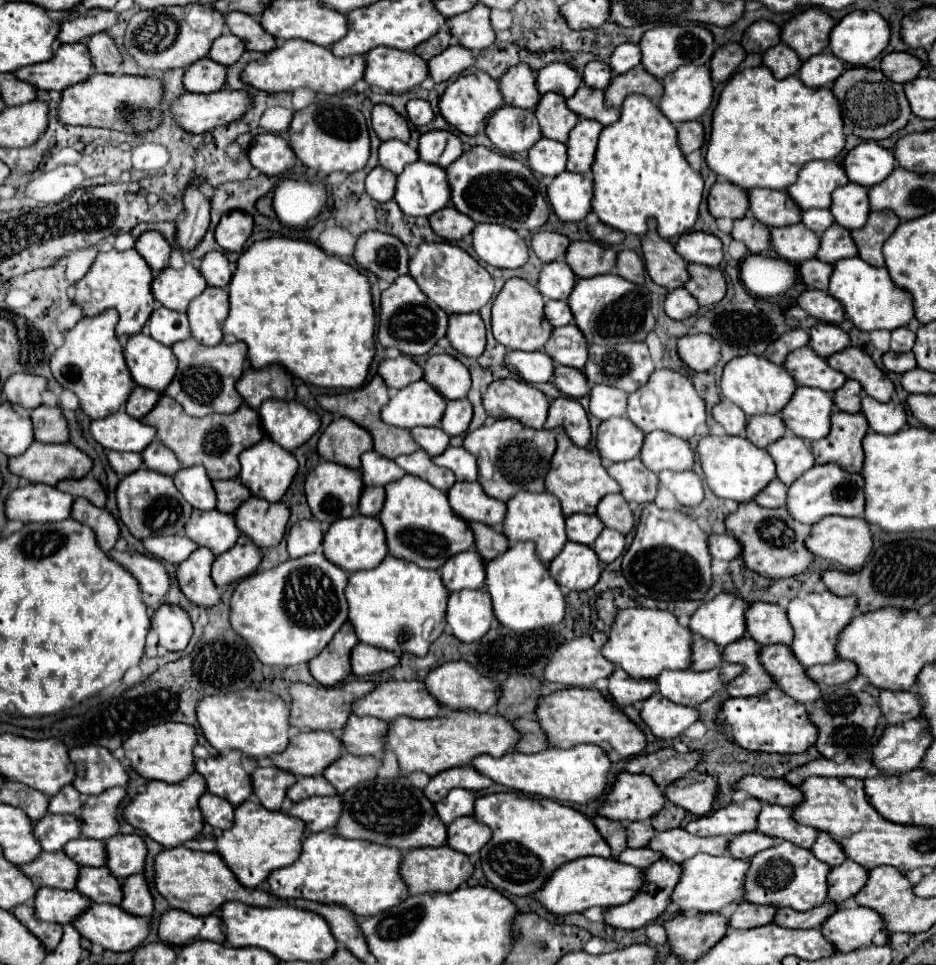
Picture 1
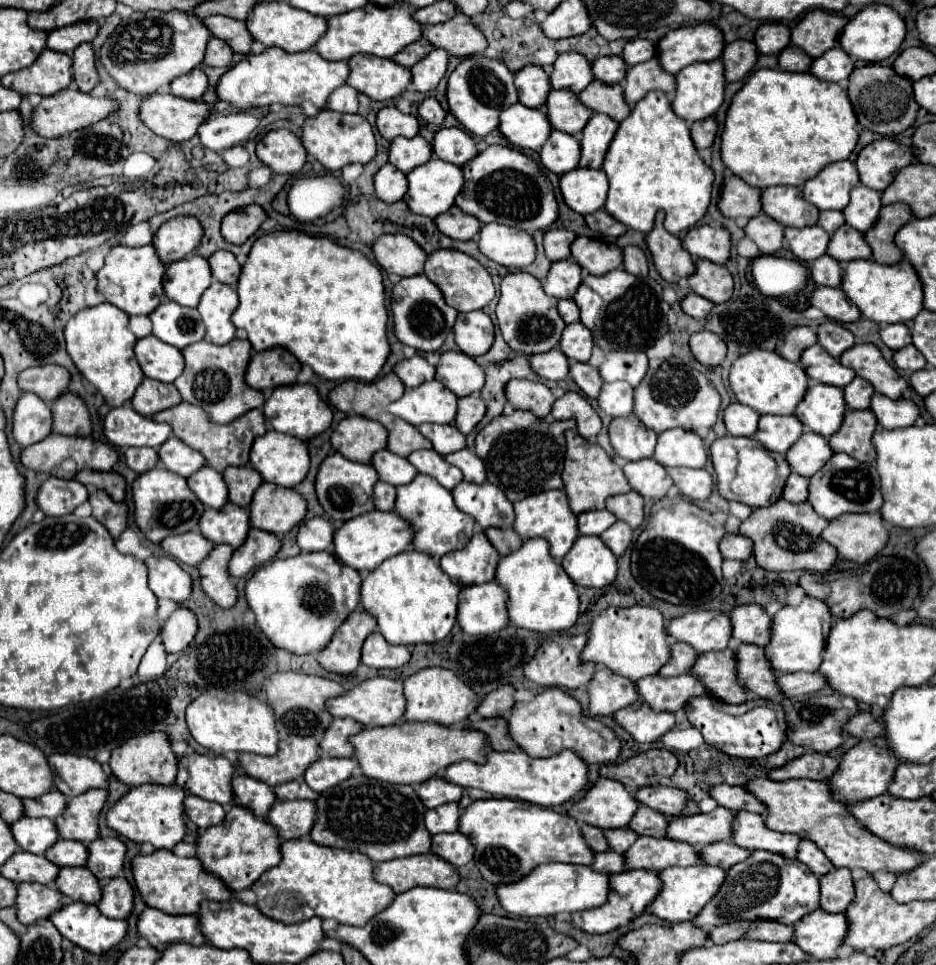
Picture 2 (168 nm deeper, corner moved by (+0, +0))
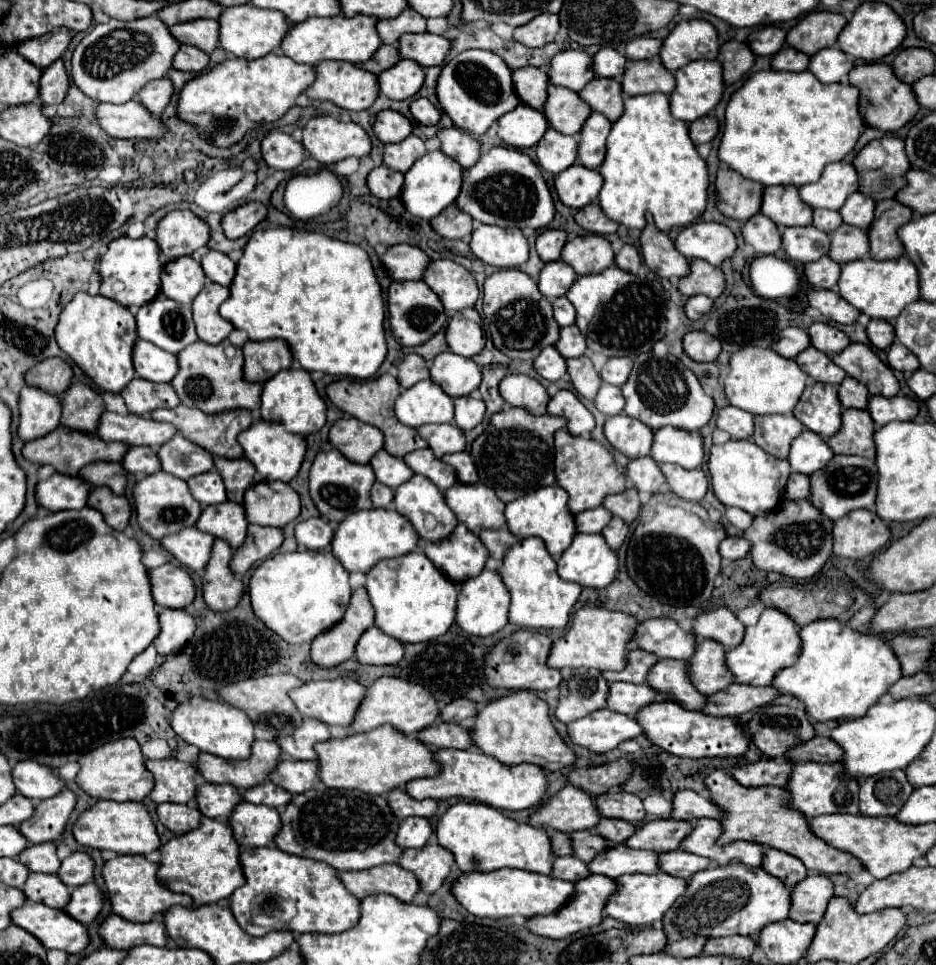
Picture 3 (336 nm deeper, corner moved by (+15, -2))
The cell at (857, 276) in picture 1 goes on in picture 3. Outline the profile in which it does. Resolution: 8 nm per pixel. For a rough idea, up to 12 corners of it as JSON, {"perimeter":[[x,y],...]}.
{"perimeter":[[859,258],[837,288],[877,320],[897,318],[919,298],[917,268]]}

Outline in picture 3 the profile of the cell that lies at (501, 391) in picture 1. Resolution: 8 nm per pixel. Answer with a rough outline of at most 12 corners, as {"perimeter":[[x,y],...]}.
{"perimeter":[[505,376],[503,400],[533,416],[545,414],[549,396],[529,376]]}

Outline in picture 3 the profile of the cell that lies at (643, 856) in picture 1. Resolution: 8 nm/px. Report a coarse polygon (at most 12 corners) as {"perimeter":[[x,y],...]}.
{"perimeter":[[575,856],[557,858],[555,878],[581,880],[589,876],[589,866]]}

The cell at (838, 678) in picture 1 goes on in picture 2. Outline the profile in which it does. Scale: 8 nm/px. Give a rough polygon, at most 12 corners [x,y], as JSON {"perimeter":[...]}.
{"perimeter":[[814,672],[780,674],[782,698],[796,698],[824,688]]}

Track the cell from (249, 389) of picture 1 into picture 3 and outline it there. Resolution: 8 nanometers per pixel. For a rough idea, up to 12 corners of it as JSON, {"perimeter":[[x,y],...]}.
{"perimeter":[[283,340],[247,342],[243,376],[267,382],[293,362]]}

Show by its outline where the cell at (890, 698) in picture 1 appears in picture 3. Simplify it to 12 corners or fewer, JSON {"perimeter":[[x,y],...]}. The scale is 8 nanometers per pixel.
{"perimeter":[[815,736],[789,752],[793,762],[835,762],[841,748]]}

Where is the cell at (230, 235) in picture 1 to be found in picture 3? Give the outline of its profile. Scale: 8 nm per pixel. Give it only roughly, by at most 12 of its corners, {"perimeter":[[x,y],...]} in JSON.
{"perimeter":[[243,204],[227,212],[221,228],[227,238],[241,238],[263,222],[267,206]]}

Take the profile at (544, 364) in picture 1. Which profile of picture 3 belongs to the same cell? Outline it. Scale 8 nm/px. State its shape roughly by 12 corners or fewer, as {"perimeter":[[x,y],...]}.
{"perimeter":[[555,348],[541,350],[533,368],[557,382],[567,374],[565,358]]}

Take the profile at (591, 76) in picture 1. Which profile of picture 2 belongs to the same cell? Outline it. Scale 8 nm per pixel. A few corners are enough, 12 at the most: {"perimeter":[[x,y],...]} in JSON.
{"perimeter":[[604,56],[592,64],[596,80],[616,84],[628,66],[622,56]]}

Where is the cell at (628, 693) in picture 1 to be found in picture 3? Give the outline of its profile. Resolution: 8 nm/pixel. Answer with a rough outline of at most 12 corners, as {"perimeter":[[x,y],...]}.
{"perimeter":[[563,668],[557,720],[607,706],[609,682],[593,668]]}

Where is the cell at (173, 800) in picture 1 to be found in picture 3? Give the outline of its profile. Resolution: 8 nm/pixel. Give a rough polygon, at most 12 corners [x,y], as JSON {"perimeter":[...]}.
{"perimeter":[[97,800],[73,834],[115,854],[161,846],[143,802]]}

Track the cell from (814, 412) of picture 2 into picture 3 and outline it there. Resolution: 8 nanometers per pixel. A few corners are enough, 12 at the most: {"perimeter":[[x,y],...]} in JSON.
{"perimeter":[[805,386],[793,416],[821,438],[841,428],[837,388]]}

